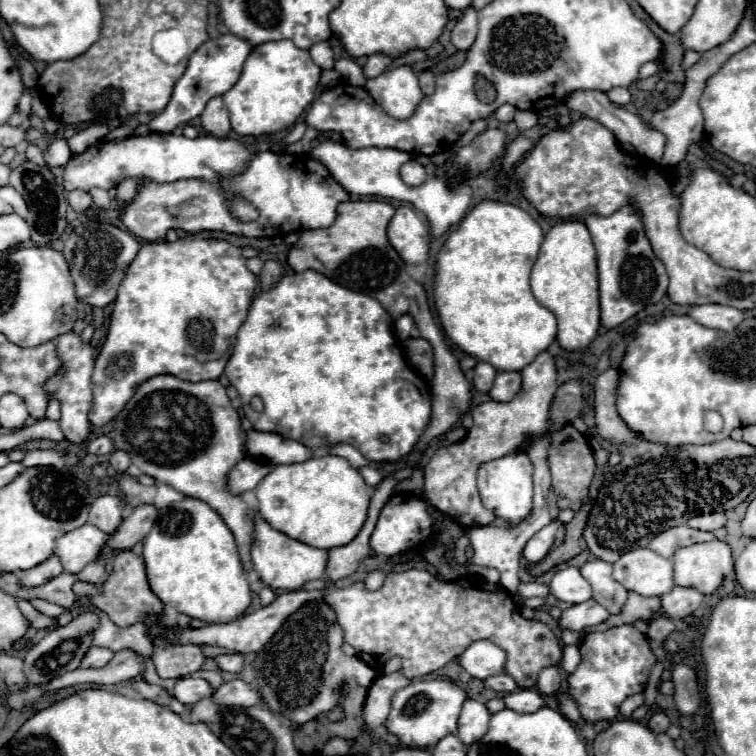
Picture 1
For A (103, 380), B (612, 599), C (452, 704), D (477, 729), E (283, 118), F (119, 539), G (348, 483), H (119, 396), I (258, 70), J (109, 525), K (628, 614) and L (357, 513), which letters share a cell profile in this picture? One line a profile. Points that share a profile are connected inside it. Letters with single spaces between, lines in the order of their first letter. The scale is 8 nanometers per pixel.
A H
B
C
D
E I
F
G L
J
K

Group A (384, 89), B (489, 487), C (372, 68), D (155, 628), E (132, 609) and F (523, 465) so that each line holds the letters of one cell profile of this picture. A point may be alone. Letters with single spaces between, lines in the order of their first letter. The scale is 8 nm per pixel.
A
B F
C
D
E

